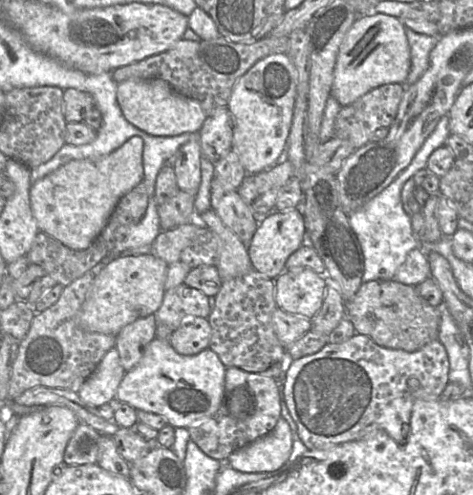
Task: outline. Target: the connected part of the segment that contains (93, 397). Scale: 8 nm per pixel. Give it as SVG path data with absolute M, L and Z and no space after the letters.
M113 347L105 354L77 394L86 404L93 407L108 404L116 397L117 389L125 373L119 352L116 347Z

